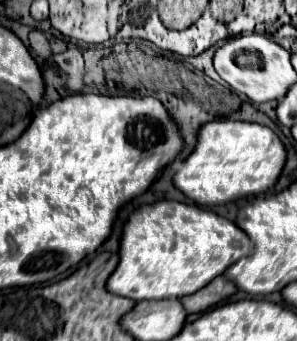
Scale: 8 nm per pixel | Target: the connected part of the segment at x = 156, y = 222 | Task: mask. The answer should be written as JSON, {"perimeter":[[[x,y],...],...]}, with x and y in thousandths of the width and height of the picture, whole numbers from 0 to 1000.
{"perimeter":[[[539,587],[519,598],[478,598],[451,610],[431,633],[431,645],[411,663],[404,692],[404,727],[397,727],[397,774],[384,798],[357,821],[357,850],[377,862],[438,874],[438,880],[539,880],[539,874],[599,874],[633,868],[694,839],[714,815],[747,804],[781,768],[828,751],[842,739],[848,716],[828,698],[828,686],[781,663],[774,645],[613,592],[566,592]]]}

